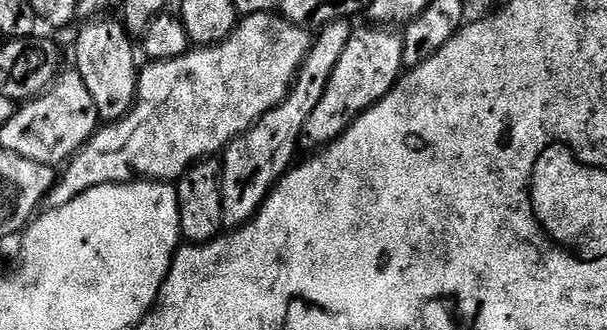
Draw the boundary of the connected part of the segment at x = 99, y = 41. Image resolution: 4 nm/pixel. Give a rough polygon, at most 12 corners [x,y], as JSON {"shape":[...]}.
{"shape":[[120,19],[77,36],[75,70],[105,122],[133,111],[139,63]]}

